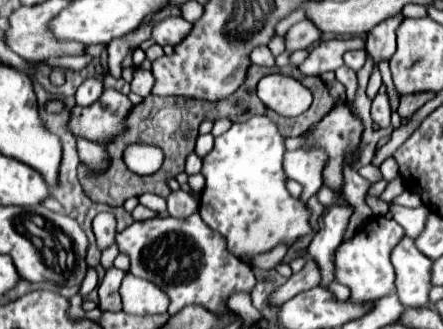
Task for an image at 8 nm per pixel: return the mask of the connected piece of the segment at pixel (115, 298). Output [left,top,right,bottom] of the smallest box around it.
[99,267,125,313]

